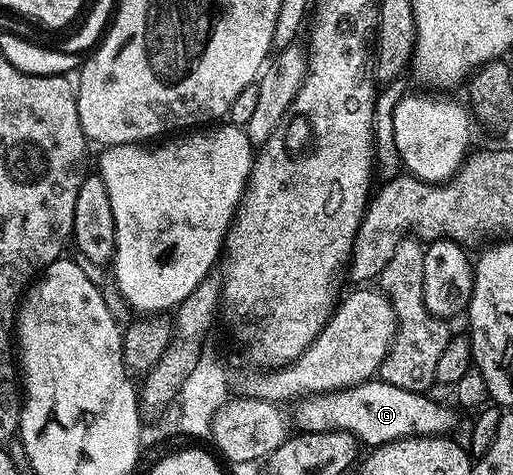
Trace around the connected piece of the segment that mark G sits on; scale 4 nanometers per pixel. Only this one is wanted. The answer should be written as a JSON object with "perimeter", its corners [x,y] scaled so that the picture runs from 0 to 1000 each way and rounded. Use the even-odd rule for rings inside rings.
{"perimeter":[[[737,798],[708,802],[702,811],[692,811],[686,819],[661,819],[655,827],[622,827],[610,836],[602,836],[581,846],[583,853],[583,886],[579,878],[579,895],[589,909],[595,912],[632,912],[634,907],[673,907],[692,918],[694,928],[706,933],[715,941],[729,941],[733,937],[749,937],[760,928],[780,928],[791,920],[862,920],[865,916],[885,914],[887,893],[893,891],[895,878],[871,853],[854,853],[852,846],[840,838],[832,827],[807,827],[805,823],[789,823],[782,815],[766,815],[766,806],[750,806]]]}

